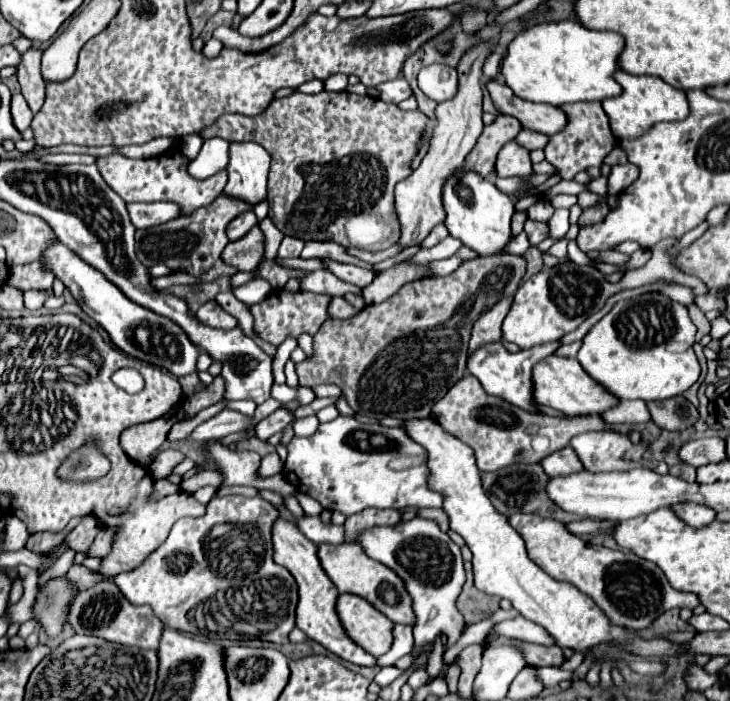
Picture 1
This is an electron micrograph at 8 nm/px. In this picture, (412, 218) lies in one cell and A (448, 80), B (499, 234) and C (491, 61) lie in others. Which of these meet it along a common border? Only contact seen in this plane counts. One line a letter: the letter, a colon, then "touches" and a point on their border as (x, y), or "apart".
A: touches (456, 90)
B: touches (442, 193)
C: touches (484, 60)

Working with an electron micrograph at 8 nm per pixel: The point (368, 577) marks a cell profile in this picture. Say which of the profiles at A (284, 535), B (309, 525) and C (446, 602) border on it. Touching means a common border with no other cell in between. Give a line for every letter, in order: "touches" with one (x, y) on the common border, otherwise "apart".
A: touches (325, 572)
B: touches (331, 543)
C: touches (396, 573)

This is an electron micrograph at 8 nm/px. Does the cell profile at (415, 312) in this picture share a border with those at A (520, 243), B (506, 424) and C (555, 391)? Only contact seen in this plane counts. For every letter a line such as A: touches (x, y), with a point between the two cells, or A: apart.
A: touches (514, 253)
B: touches (445, 394)
C: apart

